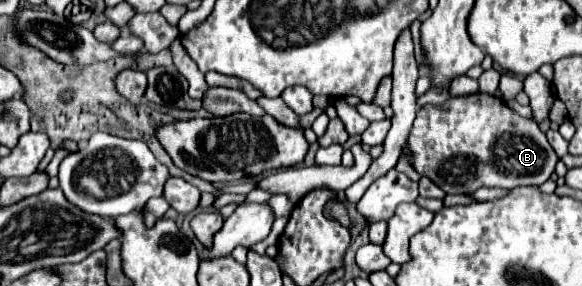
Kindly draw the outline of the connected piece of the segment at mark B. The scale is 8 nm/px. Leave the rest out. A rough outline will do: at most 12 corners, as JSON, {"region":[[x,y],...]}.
{"region":[[491,94],[423,106],[413,166],[445,194],[543,184],[557,154]]}

